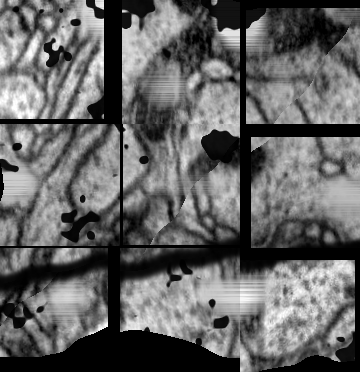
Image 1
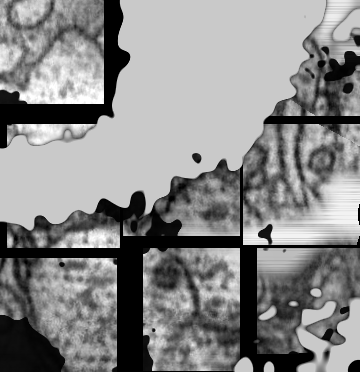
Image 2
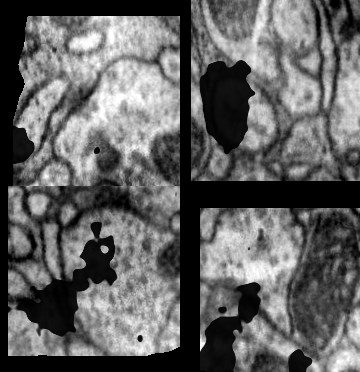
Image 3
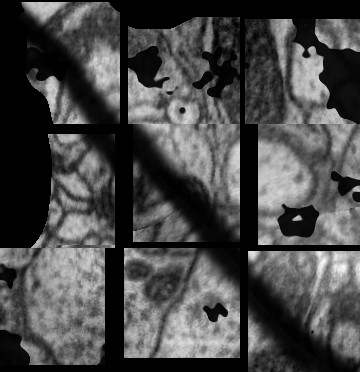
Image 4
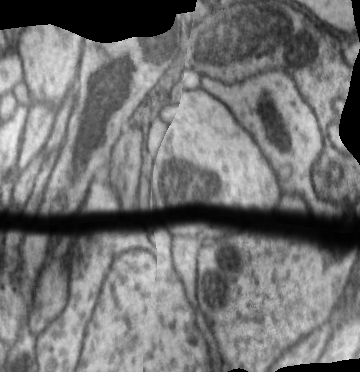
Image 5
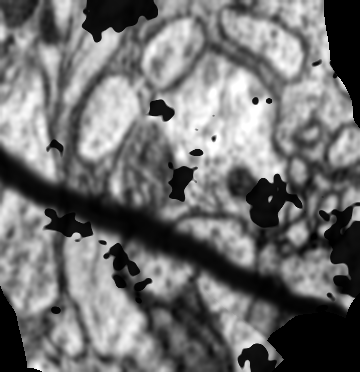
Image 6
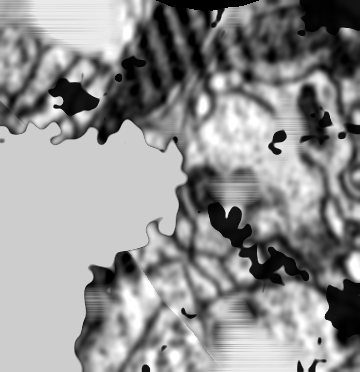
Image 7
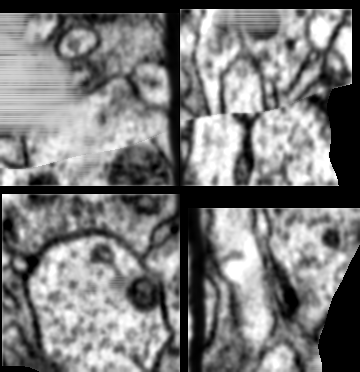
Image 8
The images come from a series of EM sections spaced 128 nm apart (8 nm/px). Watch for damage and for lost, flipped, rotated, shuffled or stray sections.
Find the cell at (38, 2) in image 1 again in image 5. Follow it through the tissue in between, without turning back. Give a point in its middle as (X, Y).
(1, 78)

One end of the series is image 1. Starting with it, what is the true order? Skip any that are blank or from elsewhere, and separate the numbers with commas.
1, 5, 7, 4, 3, 2, 8, 6

